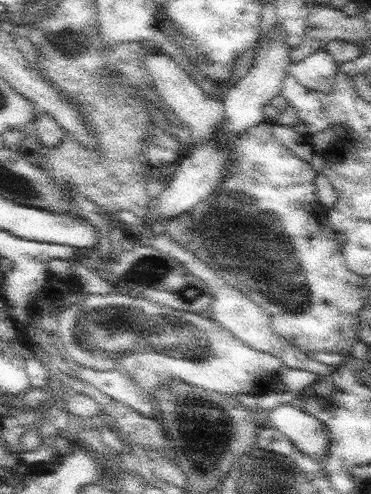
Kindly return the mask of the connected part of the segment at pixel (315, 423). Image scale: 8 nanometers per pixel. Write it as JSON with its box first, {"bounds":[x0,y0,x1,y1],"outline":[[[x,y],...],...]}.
{"bounds":[269,404,330,464],"outline":[[[282,404],[270,410],[269,424],[274,425],[280,432],[286,434],[304,454],[320,461],[320,464],[324,464],[323,460],[327,457],[330,446],[330,432],[327,431],[327,426],[319,418],[311,416],[301,407]]]}

